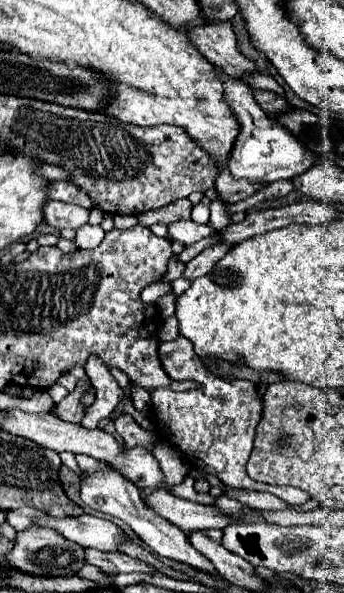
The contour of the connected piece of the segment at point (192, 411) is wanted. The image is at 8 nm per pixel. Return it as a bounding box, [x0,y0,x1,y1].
[151,336,307,506]

